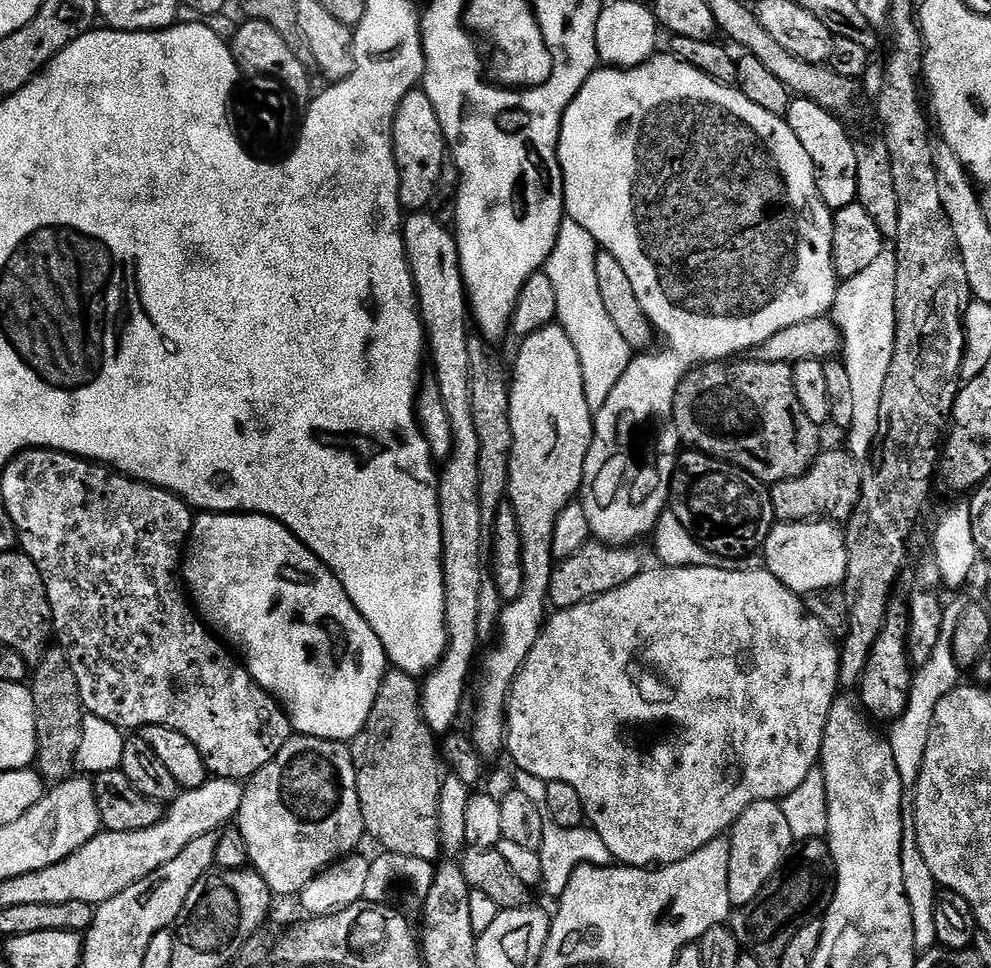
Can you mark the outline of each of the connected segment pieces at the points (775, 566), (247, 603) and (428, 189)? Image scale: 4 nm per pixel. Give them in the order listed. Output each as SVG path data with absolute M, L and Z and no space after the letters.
M827 518L798 524L777 523L766 538L762 549L764 568L791 592L807 594L825 592L828 588L839 589L846 578L848 551L844 532L839 523Z
M255 514L197 515L192 521L192 533L189 534L187 545L182 552L182 584L200 619L229 649L234 650L244 669L254 678L256 685L263 692L269 692L271 696L276 697L293 729L299 735L351 742L360 733L362 726L368 721L368 715L374 706L374 698L378 696L378 686L382 684L385 672L389 671L388 655L384 653L382 642L378 634L374 634L370 622L366 622L366 618L362 618L354 602L350 602L342 582L338 582L335 574L289 528L270 519L269 516Z
M413 90L402 98L392 123L392 153L400 175L400 206L405 213L423 212L431 205L434 190L446 163L446 141L434 106L423 90Z

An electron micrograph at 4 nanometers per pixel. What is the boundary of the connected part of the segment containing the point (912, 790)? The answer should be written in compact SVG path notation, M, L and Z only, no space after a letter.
M948 600L942 614L942 634L934 645L934 654L930 654L930 662L919 665L912 678L912 689L908 692L908 704L904 711L896 717L891 725L892 733L887 733L888 744L894 750L894 766L898 766L898 774L902 778L903 794L903 878L907 898L911 903L911 917L914 918L914 938L917 951L925 952L937 945L937 931L934 921L934 906L938 895L938 885L930 866L918 849L917 822L914 818L916 805L916 783L922 770L922 758L926 758L926 742L930 738L930 730L934 722L934 714L938 710L938 702L946 698L961 683L962 669L954 662L952 639L958 627L958 618L962 618L965 601Z

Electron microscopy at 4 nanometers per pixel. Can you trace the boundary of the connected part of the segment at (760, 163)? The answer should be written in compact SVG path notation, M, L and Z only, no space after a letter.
M671 54L651 56L645 64L636 68L600 66L590 74L590 78L586 78L582 90L578 90L562 118L560 168L564 171L564 211L567 219L582 226L582 230L594 237L603 251L618 258L622 270L626 270L626 275L634 285L634 294L638 294L638 306L642 306L653 329L659 335L661 332L668 343L665 352L652 350L632 359L626 374L618 378L618 386L610 390L610 398L606 398L601 408L595 409L592 441L586 454L586 466L578 493L578 503L586 510L586 518L590 518L590 530L595 539L601 544L632 546L640 542L636 540L642 539L648 531L651 533L657 527L660 517L665 515L670 504L676 457L682 451L672 411L674 394L685 376L694 366L739 357L736 355L747 348L748 351L755 350L760 344L774 338L778 330L786 330L786 326L794 326L796 322L806 322L810 318L831 313L838 289L838 277L832 257L834 212L820 196L816 185L816 167L810 154L806 154L802 142L798 142L798 134L790 130L784 116L775 116L770 114L770 110L762 110L762 106L754 106L754 102L750 102L750 98L746 98L746 94L742 94L739 88L714 82L714 78L702 74L702 70L686 66L686 62Z

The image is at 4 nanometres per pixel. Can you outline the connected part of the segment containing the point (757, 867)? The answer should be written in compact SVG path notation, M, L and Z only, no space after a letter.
M763 800L754 802L754 806L740 815L730 829L727 842L730 846L730 902L741 908L754 902L754 898L758 898L758 890L762 890L771 876L784 867L793 851L794 839L781 805L774 800Z

